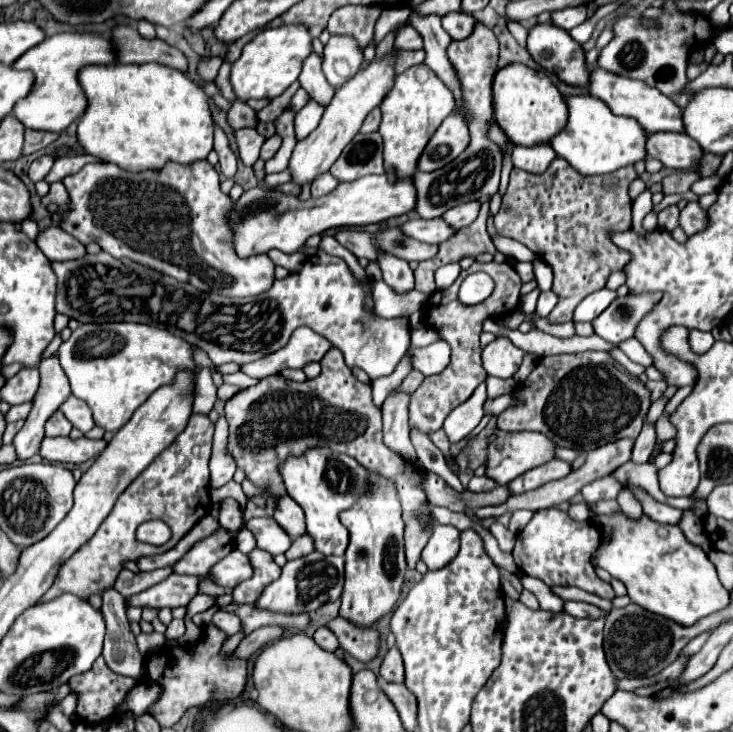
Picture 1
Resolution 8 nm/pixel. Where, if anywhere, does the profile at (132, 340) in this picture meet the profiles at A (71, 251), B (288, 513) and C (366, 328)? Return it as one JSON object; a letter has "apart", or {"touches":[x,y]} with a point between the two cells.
{"A":"apart","B":"apart","C":{"touches":[145,324]}}

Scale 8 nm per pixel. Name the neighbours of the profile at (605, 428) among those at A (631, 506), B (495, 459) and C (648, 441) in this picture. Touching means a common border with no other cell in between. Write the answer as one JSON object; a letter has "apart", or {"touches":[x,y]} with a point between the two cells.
{"A":"apart","B":{"touches":[545,436]},"C":{"touches":[640,431]}}

